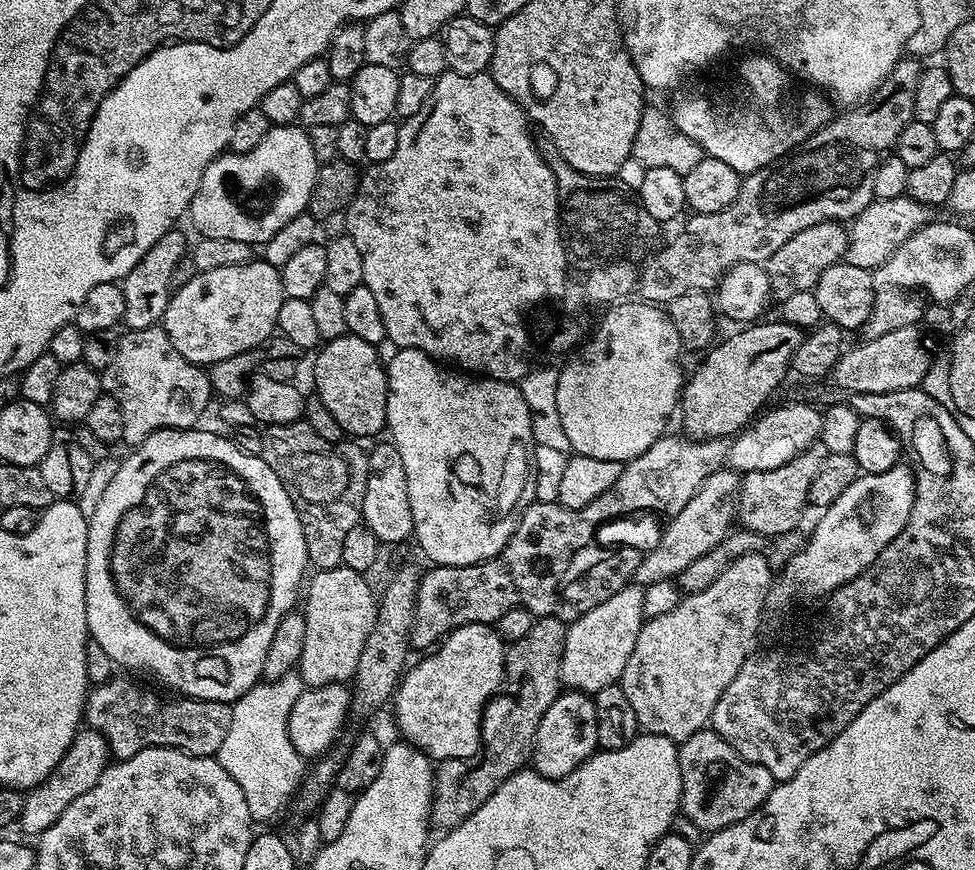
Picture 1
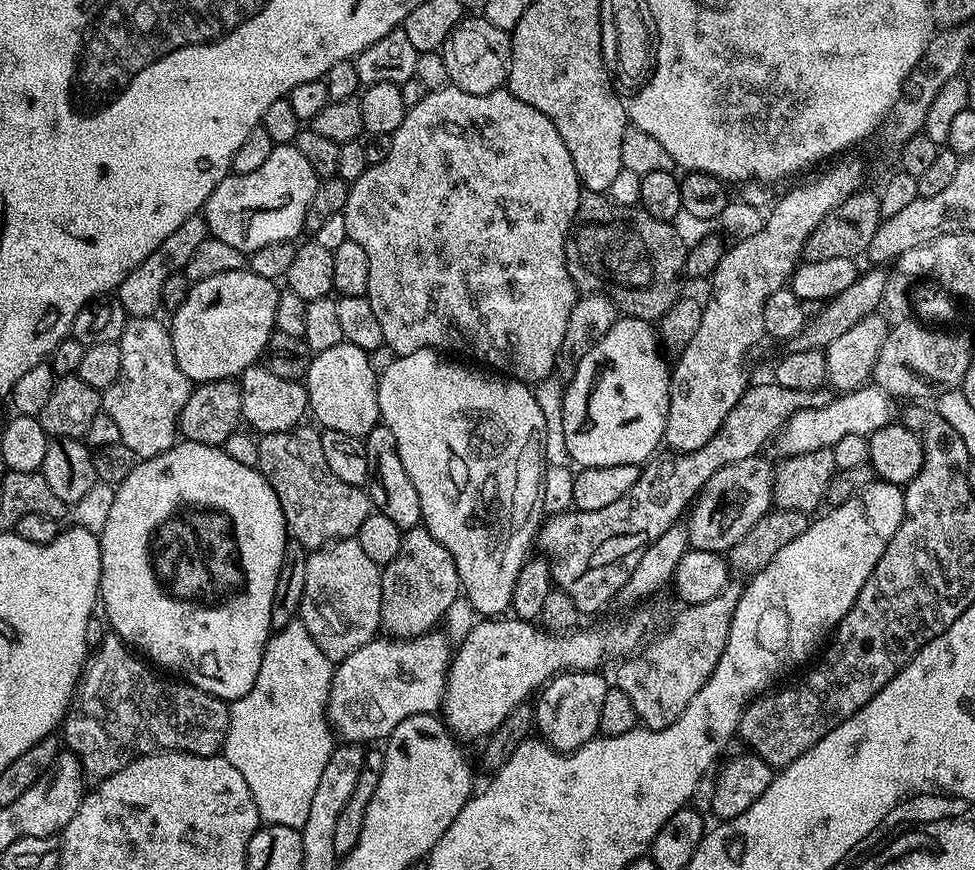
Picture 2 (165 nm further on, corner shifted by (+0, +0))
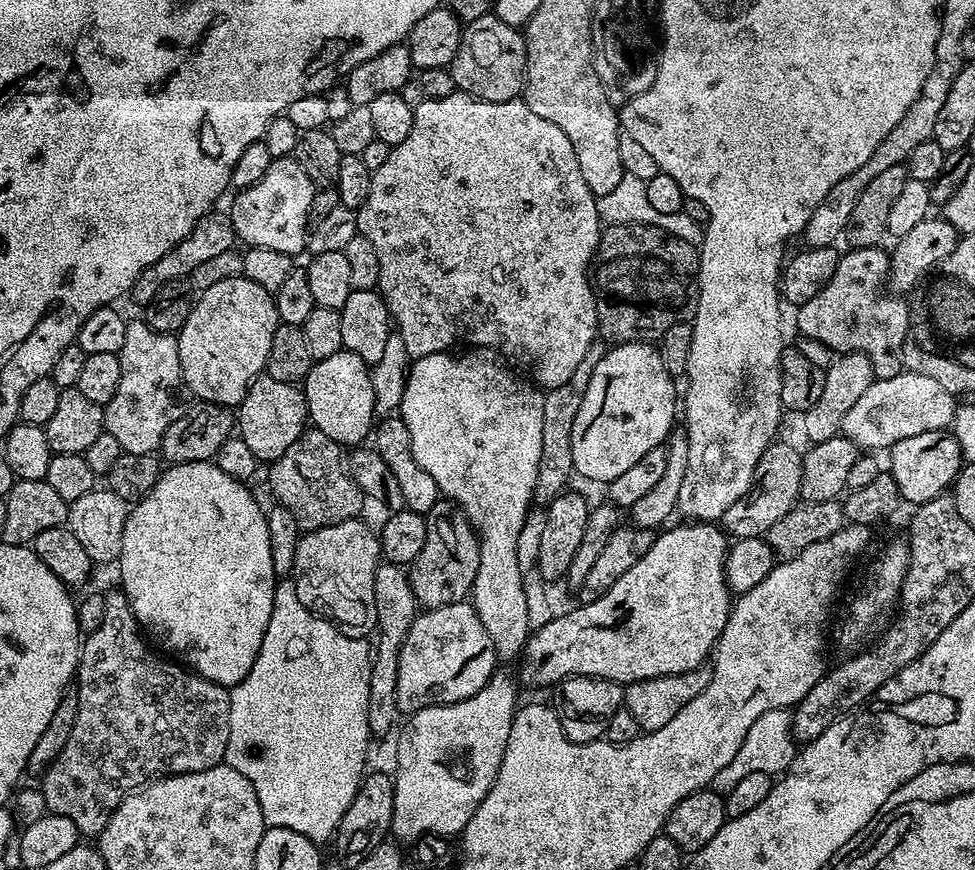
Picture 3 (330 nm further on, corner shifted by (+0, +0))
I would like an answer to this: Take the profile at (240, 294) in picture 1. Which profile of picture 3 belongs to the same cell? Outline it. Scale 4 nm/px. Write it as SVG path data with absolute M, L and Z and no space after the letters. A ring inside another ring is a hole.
M244 275L226 278L226 282L203 289L194 310L190 310L190 318L186 318L186 326L182 326L176 336L182 378L193 397L205 404L220 404L224 408L239 406L257 376L267 369L270 342L274 342L274 330L279 323L280 315L276 312L273 293L262 290L258 282L250 282Z

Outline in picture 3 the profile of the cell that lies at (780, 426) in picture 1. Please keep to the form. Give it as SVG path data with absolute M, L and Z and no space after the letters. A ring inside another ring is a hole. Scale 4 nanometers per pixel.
M902 370L894 378L885 380L873 379L870 390L854 402L851 410L840 423L840 432L855 442L857 449L887 450L893 444L902 442L902 438L911 438L914 434L926 434L947 429L958 407L953 393L942 390L934 378Z

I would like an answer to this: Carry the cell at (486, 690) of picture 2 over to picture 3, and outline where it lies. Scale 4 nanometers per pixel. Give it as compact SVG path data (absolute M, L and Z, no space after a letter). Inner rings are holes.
M680 522L677 528L672 527L665 527L653 539L650 550L646 550L646 554L642 554L642 558L638 558L638 562L634 562L634 566L630 566L630 570L626 570L626 574L622 574L622 578L618 578L618 582L614 582L614 586L610 586L610 590L606 590L606 594L589 599L589 604L584 604L581 608L566 613L565 616L564 613L557 614L553 620L546 622L529 635L528 643L525 644L522 651L522 659L519 661L521 664L518 680L521 685L552 684L552 686L556 686L561 680L567 680L570 676L593 676L603 680L613 680L615 684L627 686L634 682L642 682L646 678L680 674L686 670L698 668L713 655L716 641L719 640L722 630L726 626L728 613L732 611L734 603L733 597L728 591L728 578L724 575L724 558L728 555L730 540L723 527L716 522Z

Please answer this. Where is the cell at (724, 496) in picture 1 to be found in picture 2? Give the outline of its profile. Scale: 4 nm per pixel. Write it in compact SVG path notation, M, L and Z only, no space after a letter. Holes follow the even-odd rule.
M763 455L742 458L730 466L722 466L710 478L704 491L696 497L686 516L689 545L698 550L727 553L734 542L741 540L766 513L773 511L772 477L773 461L764 460Z

